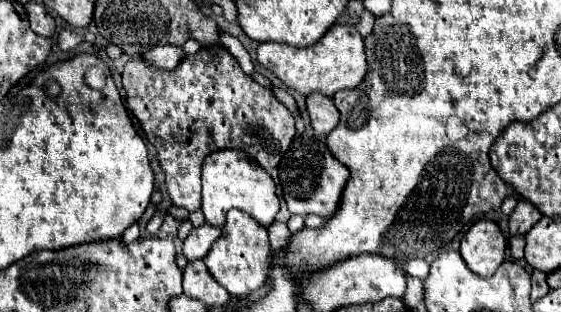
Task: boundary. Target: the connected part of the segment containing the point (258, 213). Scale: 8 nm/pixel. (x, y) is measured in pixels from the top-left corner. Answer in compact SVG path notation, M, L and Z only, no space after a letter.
M219 151L211 153L203 163L203 203L201 211L205 215L205 223L213 227L223 227L229 209L241 209L249 213L259 225L269 227L275 221L279 211L279 197L275 193L275 183L267 171L263 171L255 161L247 157L243 151Z

